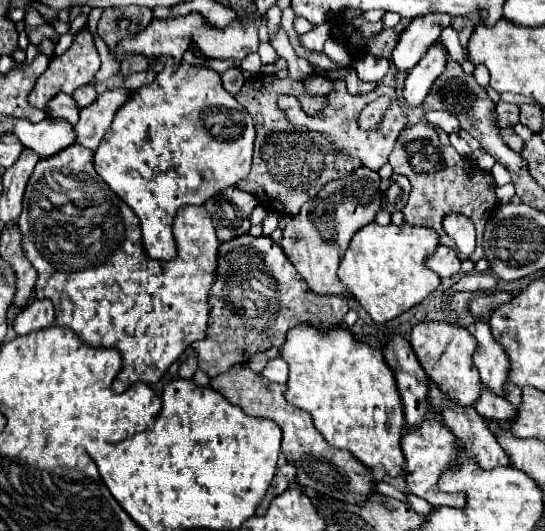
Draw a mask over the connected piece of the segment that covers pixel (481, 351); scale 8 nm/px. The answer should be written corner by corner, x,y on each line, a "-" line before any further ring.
476,320
468,326
468,332
478,340
474,352
474,364
480,372
482,384
492,388
496,394
502,394
500,388
508,382
508,356
504,348
494,340
488,322

